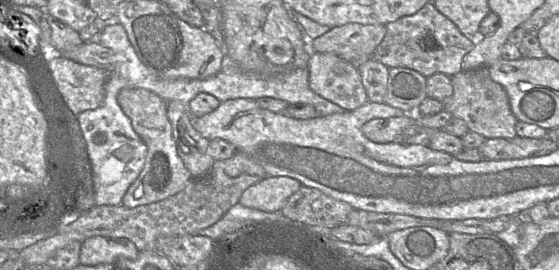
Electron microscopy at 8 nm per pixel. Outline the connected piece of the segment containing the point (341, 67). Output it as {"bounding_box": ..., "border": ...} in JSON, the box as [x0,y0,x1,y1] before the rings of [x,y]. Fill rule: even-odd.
{"bounding_box":[308,52,368,111],"border":[[[311,52],[308,60],[310,89],[345,111],[368,102],[358,68],[333,53]]]}

